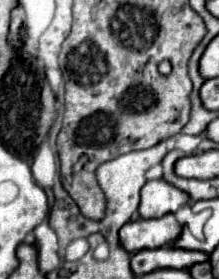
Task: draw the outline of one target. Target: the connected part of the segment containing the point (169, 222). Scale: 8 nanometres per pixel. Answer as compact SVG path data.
M166 214L154 220L132 220L122 226L120 242L128 252L140 252L142 248L160 248L174 244L178 240L182 226L176 222L174 214Z

